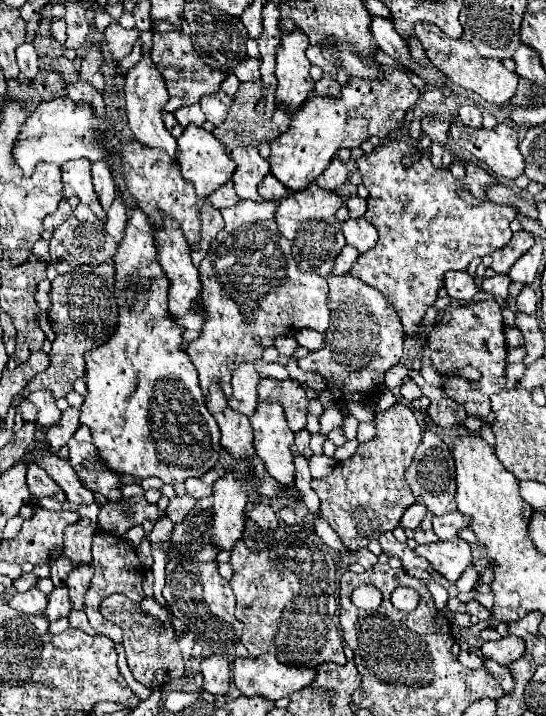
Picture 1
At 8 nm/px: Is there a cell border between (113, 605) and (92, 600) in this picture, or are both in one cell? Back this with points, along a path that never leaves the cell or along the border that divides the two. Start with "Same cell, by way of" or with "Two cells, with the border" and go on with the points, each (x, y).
Two cells, with the border (122, 632), (120, 626), (116, 626), (113, 622), (106, 620), (100, 614), (101, 601), (112, 594), (123, 594), (131, 601), (140, 603)

